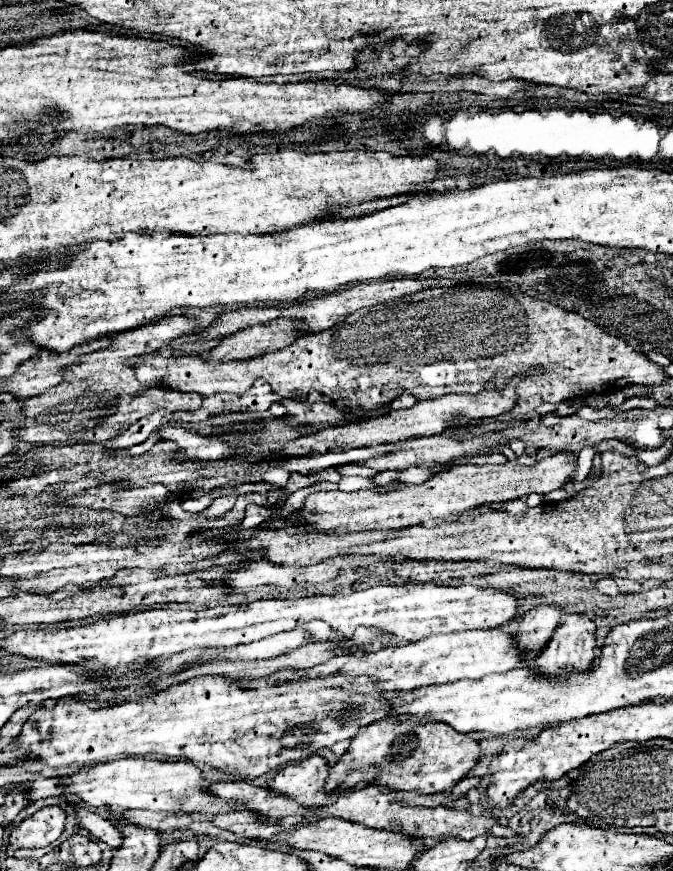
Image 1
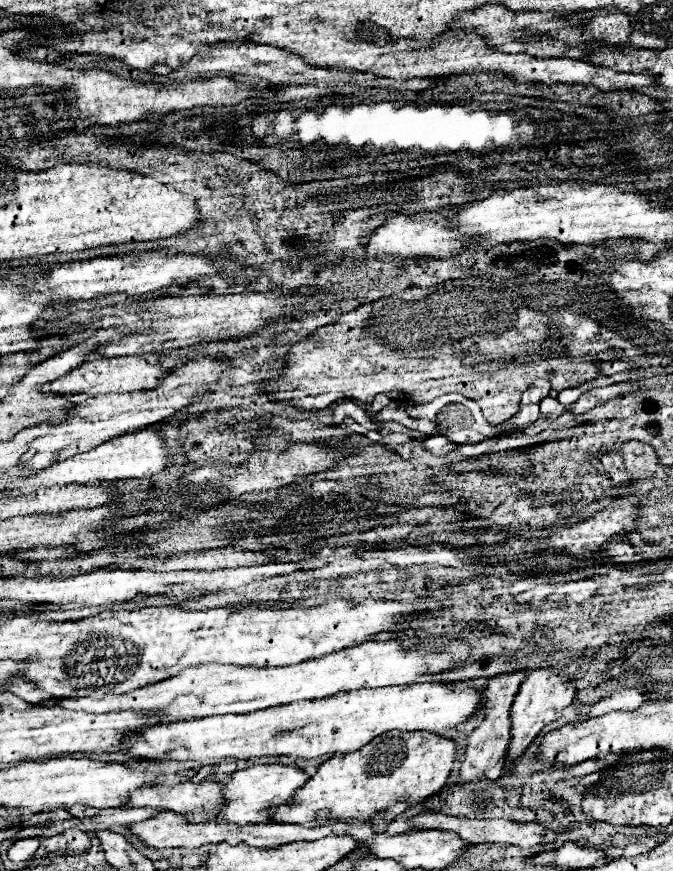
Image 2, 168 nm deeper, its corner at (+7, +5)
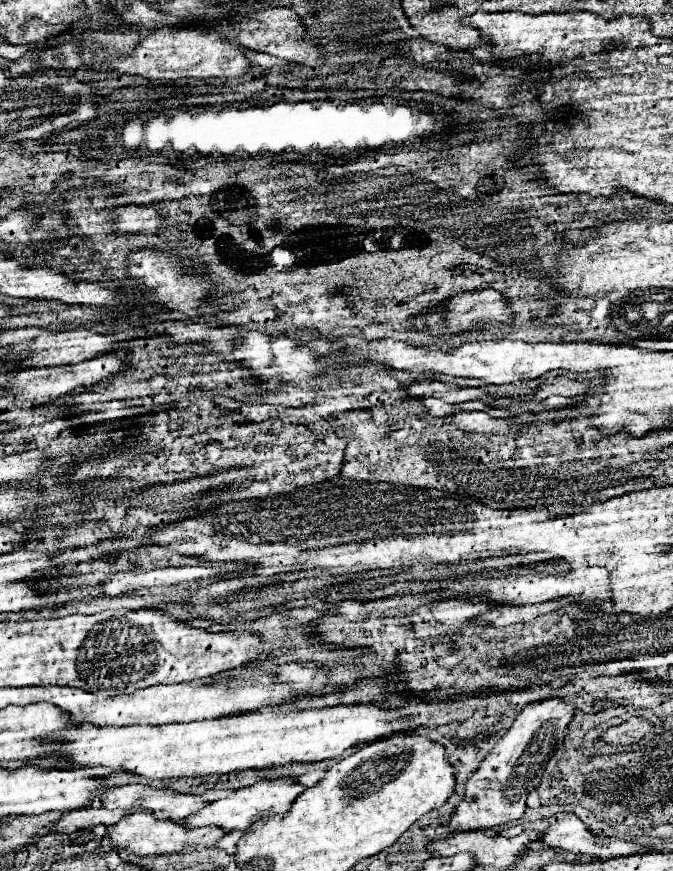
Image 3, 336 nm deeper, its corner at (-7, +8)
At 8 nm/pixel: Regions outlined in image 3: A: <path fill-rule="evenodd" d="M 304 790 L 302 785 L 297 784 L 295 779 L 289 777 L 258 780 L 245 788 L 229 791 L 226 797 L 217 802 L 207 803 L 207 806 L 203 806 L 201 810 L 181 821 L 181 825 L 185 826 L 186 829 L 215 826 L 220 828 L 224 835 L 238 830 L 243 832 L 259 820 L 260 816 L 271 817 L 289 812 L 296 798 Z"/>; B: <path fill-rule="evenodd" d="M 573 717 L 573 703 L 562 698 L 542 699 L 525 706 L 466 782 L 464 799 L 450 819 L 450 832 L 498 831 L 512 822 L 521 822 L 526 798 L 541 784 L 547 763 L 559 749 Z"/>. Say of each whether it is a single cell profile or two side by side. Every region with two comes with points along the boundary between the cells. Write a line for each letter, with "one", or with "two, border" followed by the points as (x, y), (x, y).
A: one
B: one

